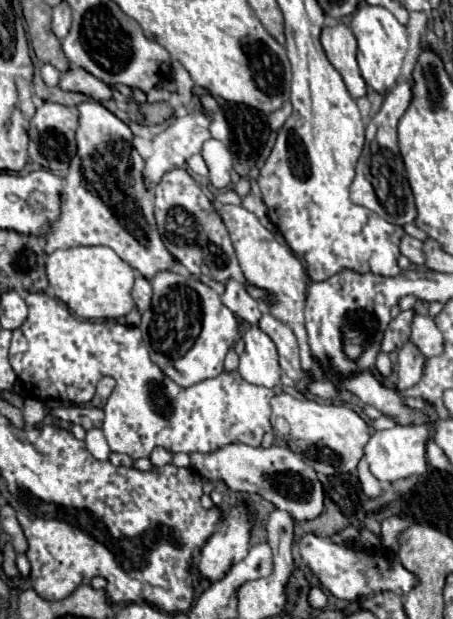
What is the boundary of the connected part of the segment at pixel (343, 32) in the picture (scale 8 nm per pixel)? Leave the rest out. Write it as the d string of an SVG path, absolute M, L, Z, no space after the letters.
M337 24L333 28L323 28L321 32L321 44L329 58L329 62L335 66L335 70L343 76L343 82L353 98L361 98L367 94L367 84L363 82L363 76L359 72L355 54L357 54L357 40L349 26Z

